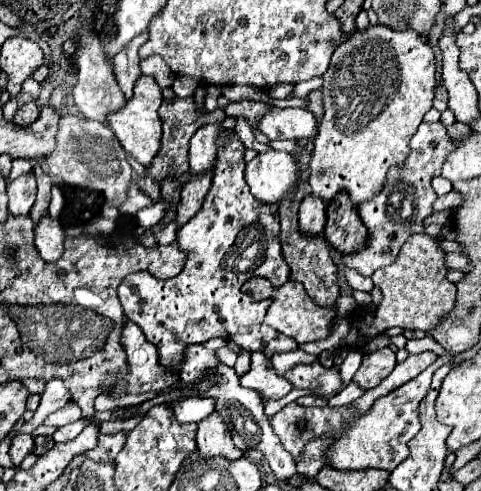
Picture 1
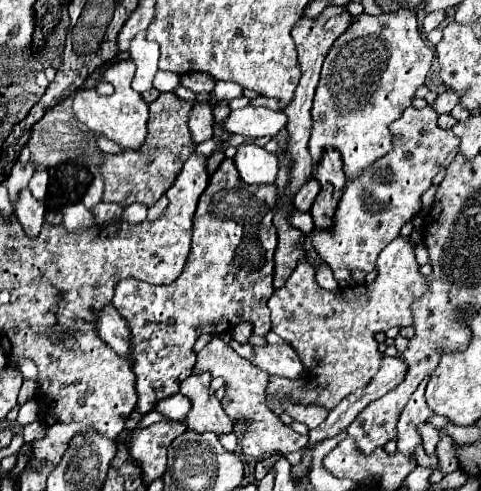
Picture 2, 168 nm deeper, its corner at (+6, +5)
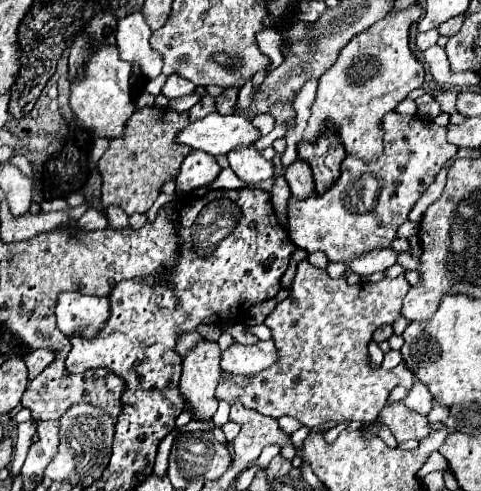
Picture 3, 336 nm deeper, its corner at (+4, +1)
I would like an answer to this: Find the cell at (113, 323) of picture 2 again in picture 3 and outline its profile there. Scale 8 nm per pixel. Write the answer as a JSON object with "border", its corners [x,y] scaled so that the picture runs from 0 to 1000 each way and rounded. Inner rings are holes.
{"border":[[[131,593],[119,605],[114,646],[127,678],[152,682],[152,674],[173,674],[177,686],[193,686],[227,646],[227,609]]]}

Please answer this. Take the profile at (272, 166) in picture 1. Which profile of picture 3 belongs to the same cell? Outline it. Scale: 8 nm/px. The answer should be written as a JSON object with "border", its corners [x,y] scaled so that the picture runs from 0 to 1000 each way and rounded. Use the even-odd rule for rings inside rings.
{"border":[[[530,295],[493,299],[493,303],[476,308],[472,328],[501,369],[534,373],[534,369],[551,369],[551,365],[568,360],[568,332],[547,324],[538,316],[538,308],[530,303]]]}

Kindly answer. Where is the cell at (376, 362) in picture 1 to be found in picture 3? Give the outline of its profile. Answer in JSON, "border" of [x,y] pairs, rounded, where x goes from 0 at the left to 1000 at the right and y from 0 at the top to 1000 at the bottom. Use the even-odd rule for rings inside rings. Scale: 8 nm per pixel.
{"border":[[[638,527],[617,536],[617,560],[609,572],[609,589],[597,609],[588,609],[551,650],[551,662],[563,670],[563,690],[580,715],[580,739],[543,756],[538,764],[459,764],[455,788],[447,792],[451,817],[472,817],[484,825],[501,817],[505,829],[538,837],[555,849],[580,853],[584,845],[601,845],[622,853],[634,870],[659,874],[680,857],[755,857],[775,862],[792,833],[805,821],[809,800],[830,784],[825,768],[813,754],[771,752],[763,739],[763,699],[771,682],[792,662],[817,662],[817,654],[834,642],[834,613],[850,593],[850,576],[842,560],[821,568],[788,572],[788,576],[742,576],[726,580],[717,564],[688,568],[676,548],[651,544]]]}

